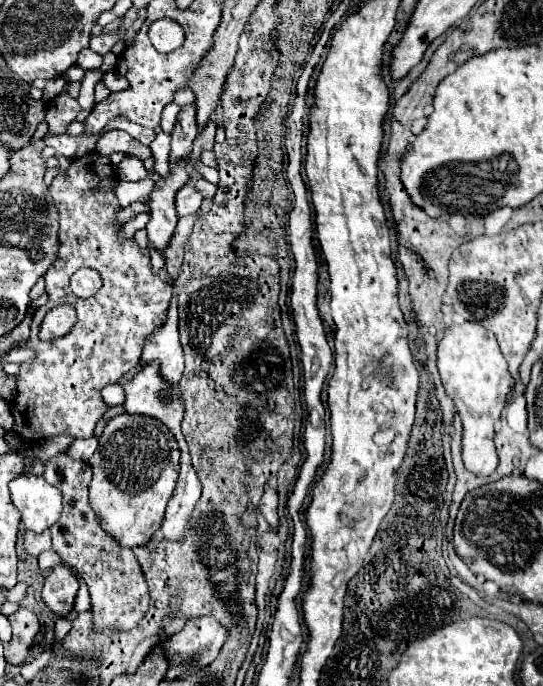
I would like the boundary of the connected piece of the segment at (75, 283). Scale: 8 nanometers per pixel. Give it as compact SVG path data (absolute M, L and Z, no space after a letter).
M83 267L71 277L71 291L77 297L93 297L101 289L101 277L95 269Z

